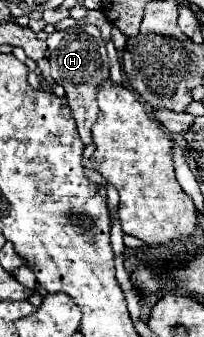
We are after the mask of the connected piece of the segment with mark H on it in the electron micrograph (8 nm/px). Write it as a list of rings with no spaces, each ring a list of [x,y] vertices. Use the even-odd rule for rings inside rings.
[[[83,23],[73,25],[65,31],[55,31],[47,37],[47,45],[51,51],[49,63],[51,63],[51,77],[65,87],[65,97],[69,99],[69,107],[73,111],[73,117],[77,121],[77,131],[85,145],[91,143],[91,127],[97,121],[97,101],[95,101],[95,89],[97,85],[109,77],[109,63],[107,63],[107,51],[105,41],[101,39],[101,31],[95,25]]]

